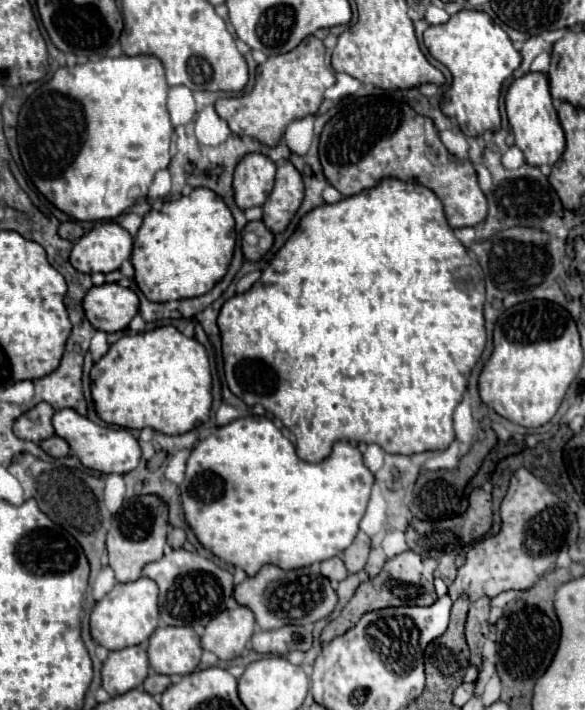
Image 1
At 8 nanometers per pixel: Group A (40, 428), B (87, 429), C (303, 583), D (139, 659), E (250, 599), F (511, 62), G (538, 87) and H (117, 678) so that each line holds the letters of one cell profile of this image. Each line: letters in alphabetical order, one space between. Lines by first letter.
A
B
C E
D H
F
G

